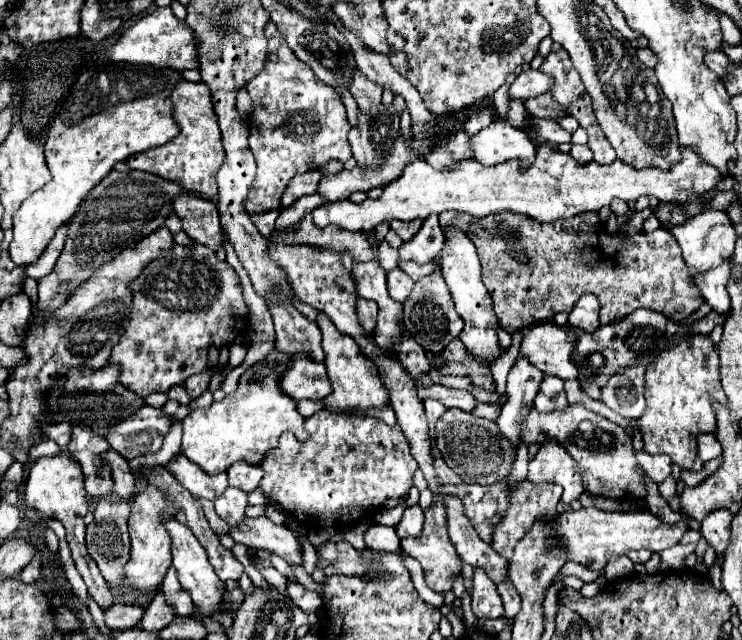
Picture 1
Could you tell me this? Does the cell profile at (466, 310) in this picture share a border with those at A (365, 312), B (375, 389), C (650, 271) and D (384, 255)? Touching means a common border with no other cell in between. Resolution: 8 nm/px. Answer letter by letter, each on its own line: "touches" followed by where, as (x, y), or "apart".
A: apart
B: apart
C: touches (485, 287)
D: apart

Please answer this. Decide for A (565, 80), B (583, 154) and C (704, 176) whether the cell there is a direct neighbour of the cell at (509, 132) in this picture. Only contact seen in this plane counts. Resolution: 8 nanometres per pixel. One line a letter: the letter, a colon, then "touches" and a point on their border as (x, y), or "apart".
A: apart
B: apart
C: touches (507, 160)

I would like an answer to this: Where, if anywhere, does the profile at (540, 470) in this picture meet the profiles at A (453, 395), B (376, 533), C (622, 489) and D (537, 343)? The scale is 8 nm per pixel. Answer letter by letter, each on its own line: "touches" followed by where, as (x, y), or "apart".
A: apart
B: apart
C: touches (571, 456)
D: apart

